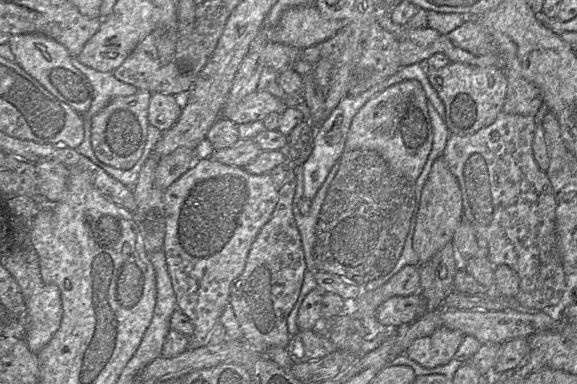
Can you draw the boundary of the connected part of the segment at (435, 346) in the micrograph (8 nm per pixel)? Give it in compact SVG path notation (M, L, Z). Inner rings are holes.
M440 327L431 335L414 340L405 355L425 368L442 366L454 357L464 336L459 331Z

